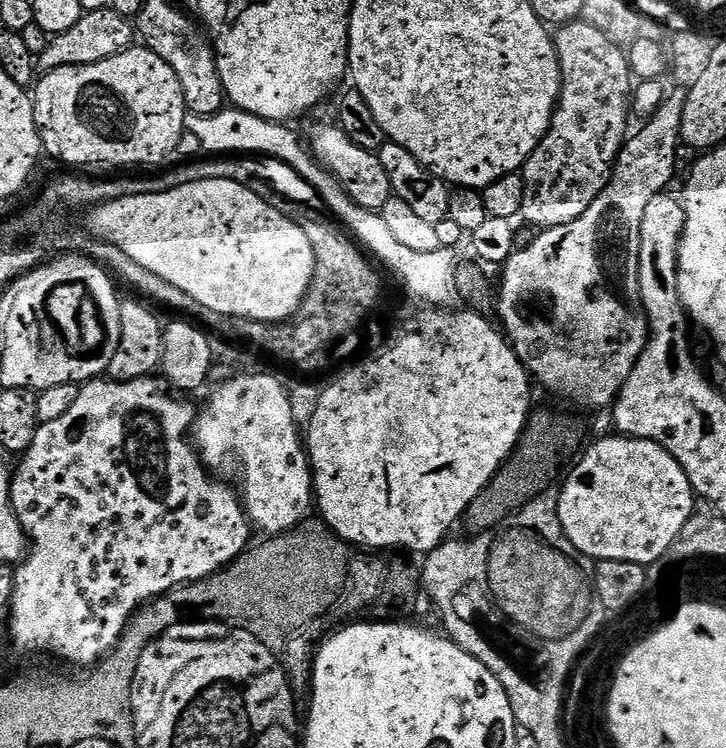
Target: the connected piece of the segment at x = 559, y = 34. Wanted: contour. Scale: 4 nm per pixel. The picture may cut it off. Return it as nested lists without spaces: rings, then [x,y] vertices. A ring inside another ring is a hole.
[[[583,18],[557,27],[554,39],[562,74],[560,100],[552,115],[552,124],[522,169],[526,198],[522,198],[520,216],[526,223],[533,224],[536,230],[566,226],[574,222],[574,218],[582,218],[582,214],[590,210],[590,202],[594,202],[594,198],[602,194],[608,179],[612,177],[612,169],[616,166],[620,149],[630,132],[628,120],[630,121],[634,77],[628,66],[625,49]]]

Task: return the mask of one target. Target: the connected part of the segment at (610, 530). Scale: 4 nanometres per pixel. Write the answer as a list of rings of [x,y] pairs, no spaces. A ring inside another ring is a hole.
[[[608,434],[592,443],[588,453],[583,453],[571,465],[562,480],[564,489],[558,492],[556,509],[566,538],[570,538],[578,551],[592,562],[617,560],[645,566],[659,565],[667,557],[678,534],[682,534],[688,519],[693,516],[695,508],[692,507],[698,504],[682,466],[678,466],[665,448],[649,440]]]

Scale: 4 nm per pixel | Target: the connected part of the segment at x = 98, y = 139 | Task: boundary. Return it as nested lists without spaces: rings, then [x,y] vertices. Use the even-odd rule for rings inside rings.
[[[133,46],[127,48],[122,54],[114,58],[106,58],[106,62],[94,62],[90,66],[66,66],[53,72],[45,72],[35,81],[34,95],[32,96],[32,109],[36,125],[40,131],[40,143],[43,151],[48,152],[56,160],[61,160],[64,164],[113,164],[116,170],[132,170],[137,166],[160,166],[165,163],[164,160],[169,155],[175,153],[178,146],[178,138],[182,138],[185,132],[184,118],[186,109],[184,107],[184,95],[182,94],[182,82],[178,82],[178,74],[158,58],[149,48],[143,46]]]

